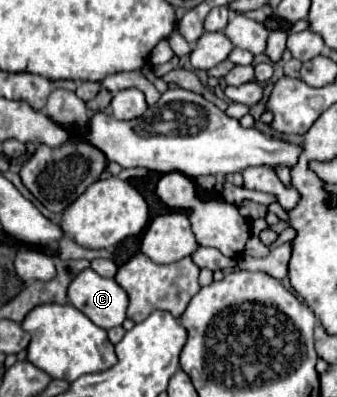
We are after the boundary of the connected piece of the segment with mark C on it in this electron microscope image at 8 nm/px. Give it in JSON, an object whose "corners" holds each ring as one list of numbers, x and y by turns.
{"corners":[[85,269,69,285,69,303,73,307,77,307,79,311,83,311,95,325,99,325,103,329,111,329,125,321,125,317,127,317,125,311,127,311,129,299,127,299,125,289,115,279,105,279,105,277,97,275,93,269]]}

